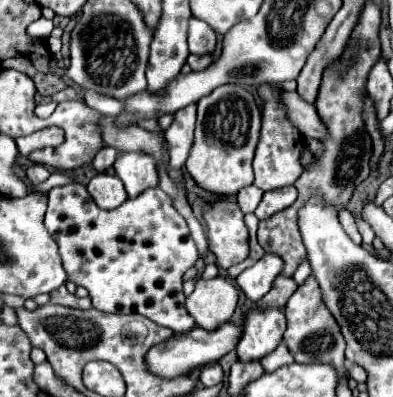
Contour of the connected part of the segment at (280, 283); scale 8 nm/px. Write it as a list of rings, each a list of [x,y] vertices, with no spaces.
[[[280,275],[276,281],[274,281],[274,285],[272,285],[272,289],[270,289],[270,293],[266,293],[264,295],[264,299],[260,299],[256,305],[260,305],[260,307],[278,307],[278,309],[284,309],[286,307],[286,301],[290,299],[290,295],[296,291],[296,281],[292,279],[292,277],[286,277],[286,275]]]

